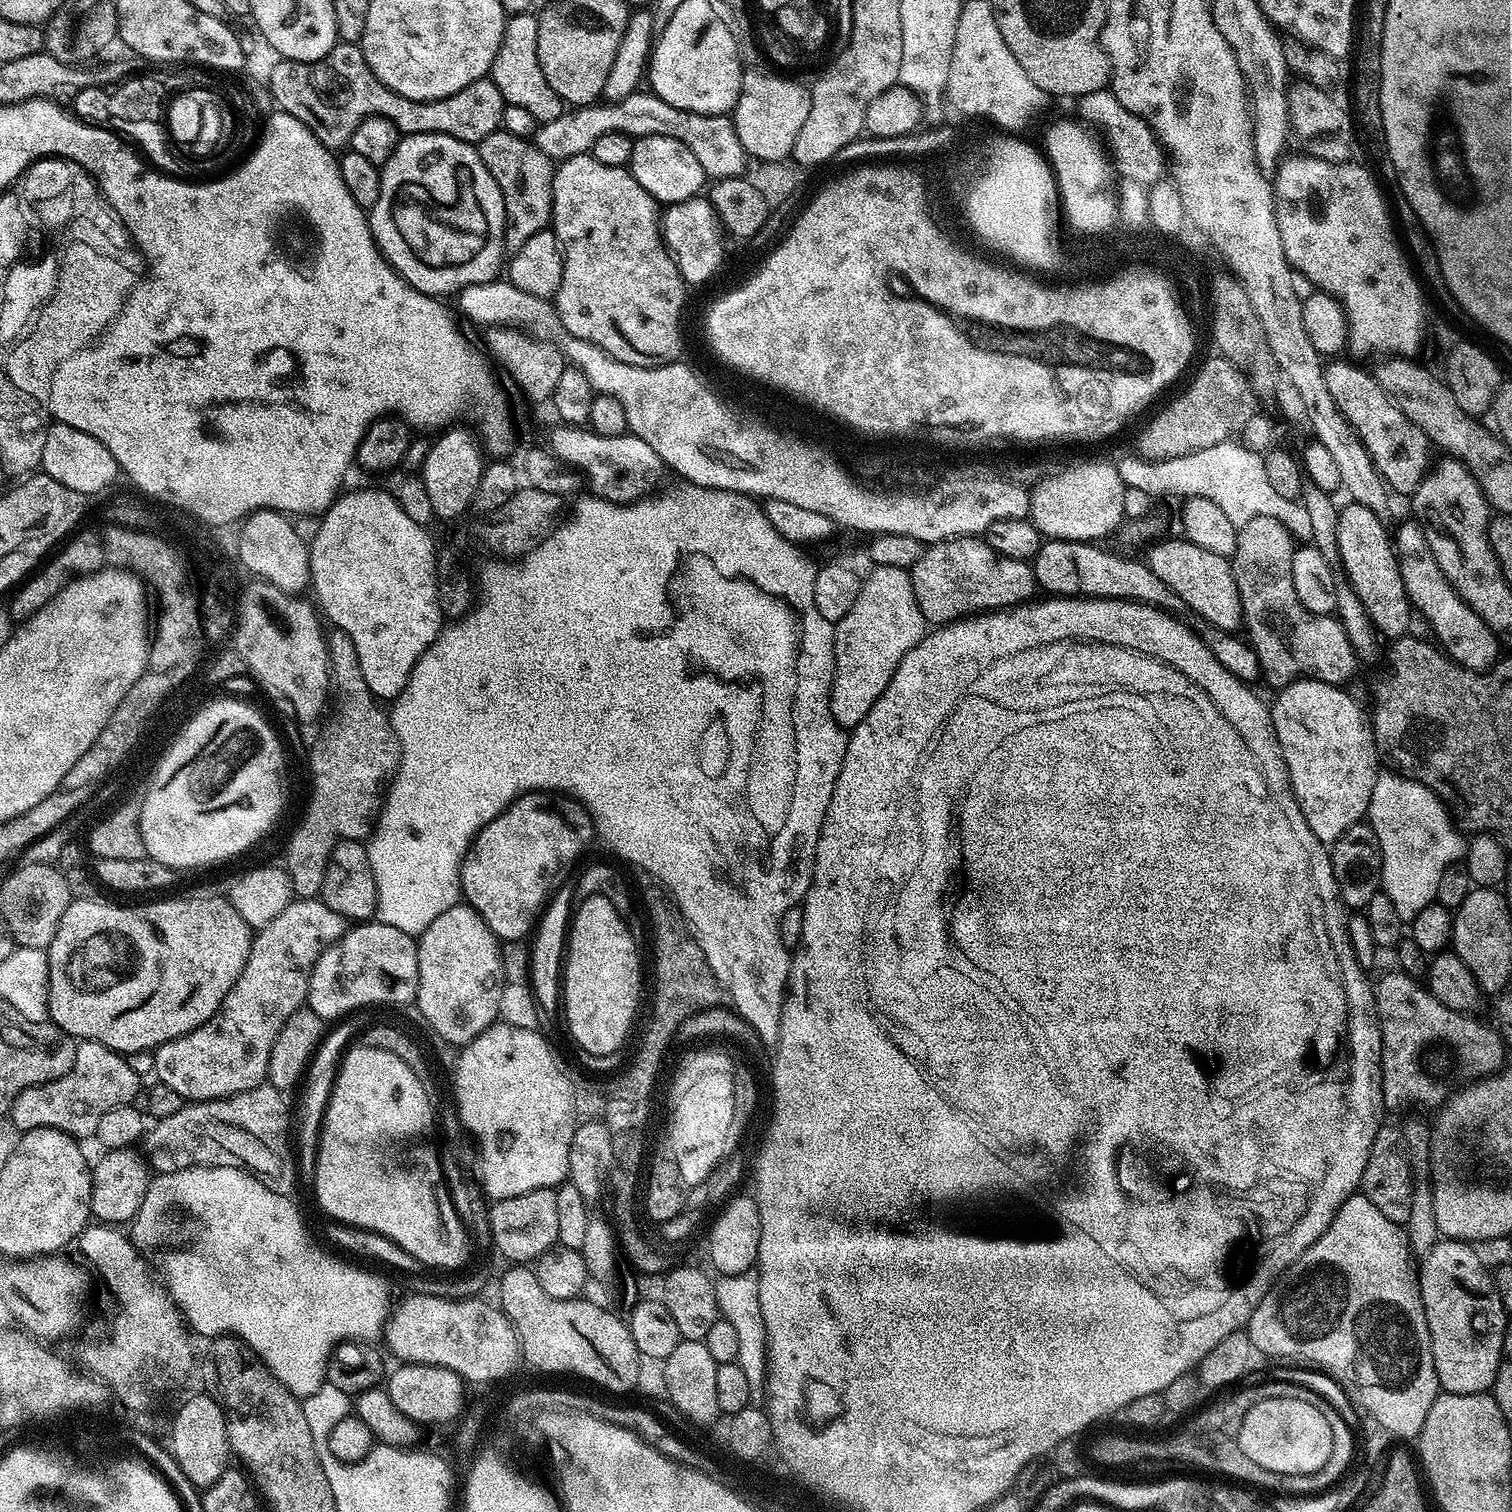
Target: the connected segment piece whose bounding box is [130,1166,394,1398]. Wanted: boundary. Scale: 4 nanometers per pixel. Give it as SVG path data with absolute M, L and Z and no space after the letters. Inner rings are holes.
M210 1166L209 1168L187 1168L177 1172L161 1172L153 1175L148 1182L146 1198L142 1198L142 1206L138 1214L130 1221L130 1239L137 1249L161 1248L164 1251L164 1272L168 1275L166 1292L171 1297L173 1304L180 1310L187 1327L193 1333L207 1338L217 1336L234 1336L260 1359L264 1365L279 1378L287 1388L298 1398L314 1394L321 1384L325 1383L328 1370L328 1356L336 1349L338 1344L346 1340L359 1340L361 1342L375 1341L375 1336L385 1331L390 1320L390 1309L393 1307L394 1299L388 1293L388 1284L380 1276L367 1272L364 1268L355 1268L328 1252L323 1252L314 1241L308 1237L308 1228L300 1217L298 1209L292 1205L293 1201L282 1194L274 1194L258 1178L250 1173L243 1172L230 1166Z

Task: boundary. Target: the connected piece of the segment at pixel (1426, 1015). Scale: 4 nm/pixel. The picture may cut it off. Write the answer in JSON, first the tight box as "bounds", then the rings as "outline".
{"bounds":[1374,970,1506,1109],"outline":[[[1399,970],[1393,972],[1393,976],[1384,976],[1380,981],[1377,979],[1374,984],[1378,1018],[1382,1026],[1382,1042],[1384,1043],[1384,1049],[1382,1050],[1382,1090],[1384,1091],[1385,1109],[1404,1108],[1407,1104],[1421,1104],[1424,1108],[1434,1107],[1433,1109],[1435,1109],[1437,1106],[1443,1105],[1444,1101],[1447,1100],[1453,1092],[1457,1091],[1458,1086],[1463,1086],[1473,1080],[1479,1080],[1501,1071],[1502,1065],[1505,1063],[1503,1060],[1504,1050],[1506,1050],[1506,1048],[1502,1043],[1502,1036],[1499,1031],[1495,1030],[1495,1032],[1491,1032],[1486,1025],[1479,1024],[1479,1022],[1475,1020],[1475,1015],[1450,1010],[1442,1002],[1438,1002],[1438,998],[1434,998],[1434,994],[1429,992],[1423,983],[1413,980],[1411,976],[1405,976],[1404,973]]]}

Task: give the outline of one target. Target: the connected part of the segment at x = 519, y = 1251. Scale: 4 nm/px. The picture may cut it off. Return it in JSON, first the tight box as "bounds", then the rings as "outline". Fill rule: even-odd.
{"bounds":[488,1188,558,1266],"outline":[[[556,1188],[526,1190],[514,1198],[502,1198],[488,1209],[491,1247],[497,1248],[513,1265],[524,1266],[534,1262],[542,1253],[558,1244],[558,1198]]]}

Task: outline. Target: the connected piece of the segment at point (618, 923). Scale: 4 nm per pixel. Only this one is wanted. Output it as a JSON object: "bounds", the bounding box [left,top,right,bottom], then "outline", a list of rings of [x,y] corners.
{"bounds":[562,896,640,1055],"outline":[[[585,896],[575,905],[566,933],[566,959],[562,964],[562,1016],[568,1019],[568,1032],[576,1039],[581,1053],[610,1055],[619,1053],[628,1039],[629,1017],[633,1017],[634,962],[640,956],[633,929],[605,896]]]}

